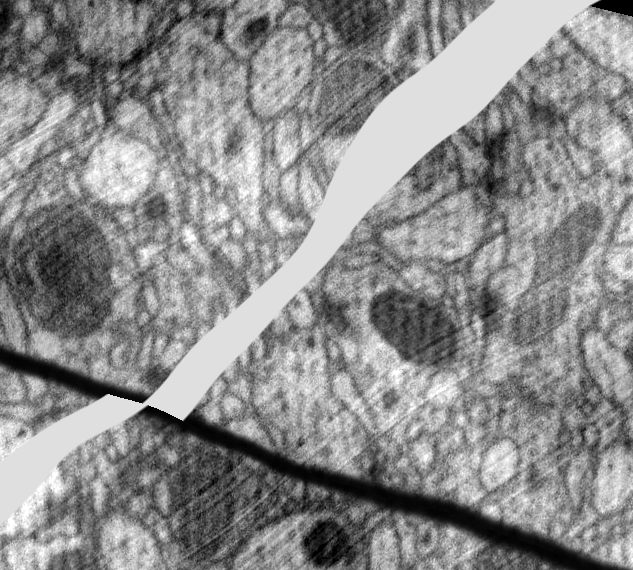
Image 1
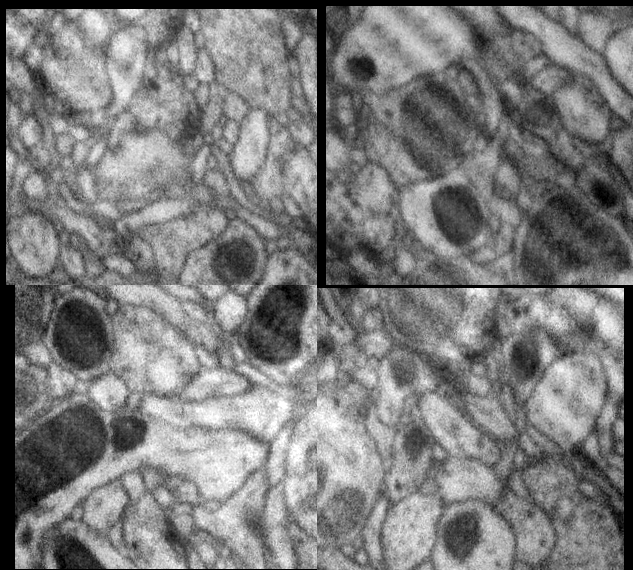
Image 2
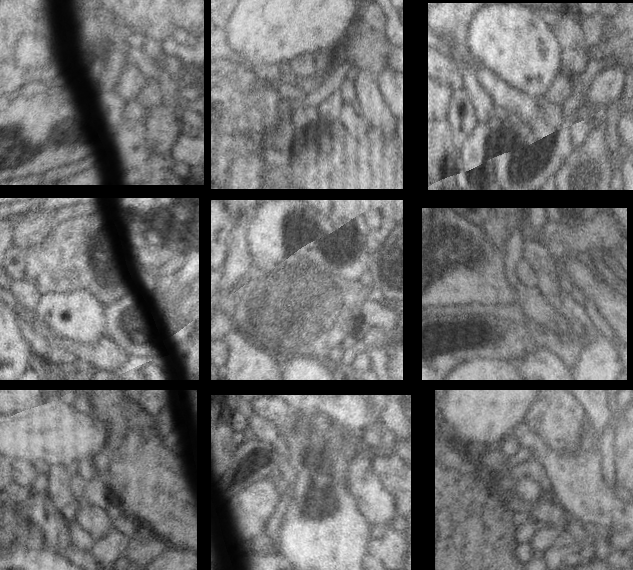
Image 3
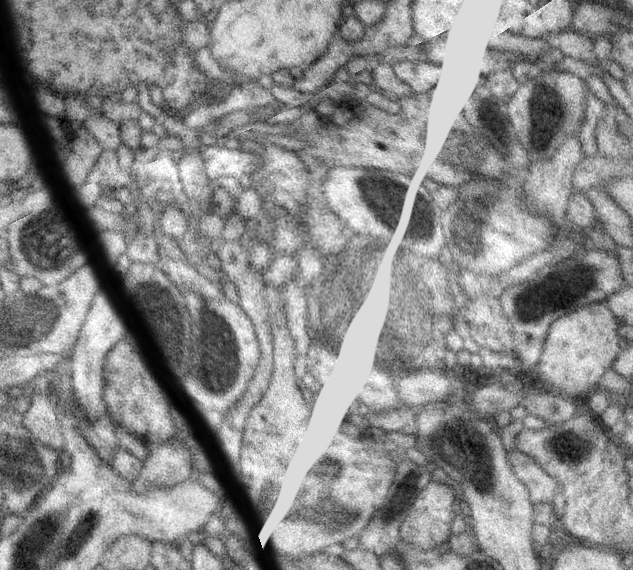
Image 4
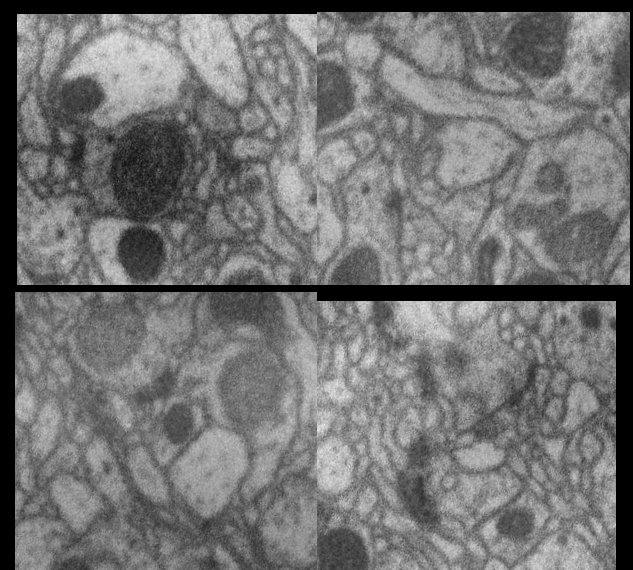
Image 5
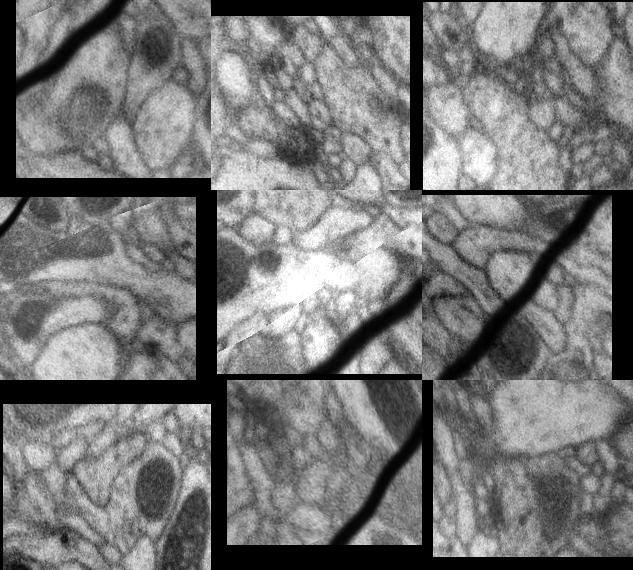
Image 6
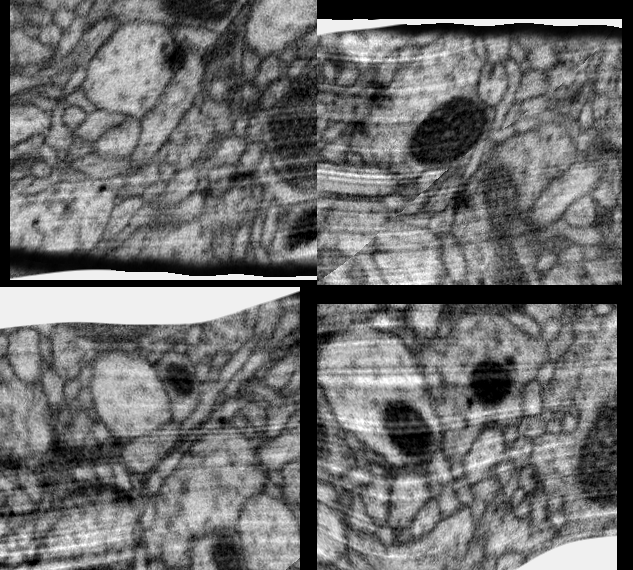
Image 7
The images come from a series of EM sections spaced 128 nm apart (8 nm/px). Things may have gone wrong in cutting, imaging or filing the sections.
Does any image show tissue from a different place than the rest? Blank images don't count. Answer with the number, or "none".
none

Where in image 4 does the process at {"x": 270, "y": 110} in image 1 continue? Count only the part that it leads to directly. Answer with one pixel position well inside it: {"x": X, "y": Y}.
{"x": 427, "y": 525}

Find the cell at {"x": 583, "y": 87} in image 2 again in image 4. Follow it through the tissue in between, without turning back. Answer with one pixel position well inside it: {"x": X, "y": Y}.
{"x": 418, "y": 78}

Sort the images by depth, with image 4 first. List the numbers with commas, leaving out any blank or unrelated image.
4, 3, 6, 2, 5, 7, 1

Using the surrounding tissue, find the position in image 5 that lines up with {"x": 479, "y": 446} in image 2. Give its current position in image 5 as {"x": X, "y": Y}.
{"x": 122, "y": 490}

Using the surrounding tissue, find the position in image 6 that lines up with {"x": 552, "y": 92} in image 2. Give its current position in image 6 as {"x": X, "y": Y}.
{"x": 430, "y": 292}

